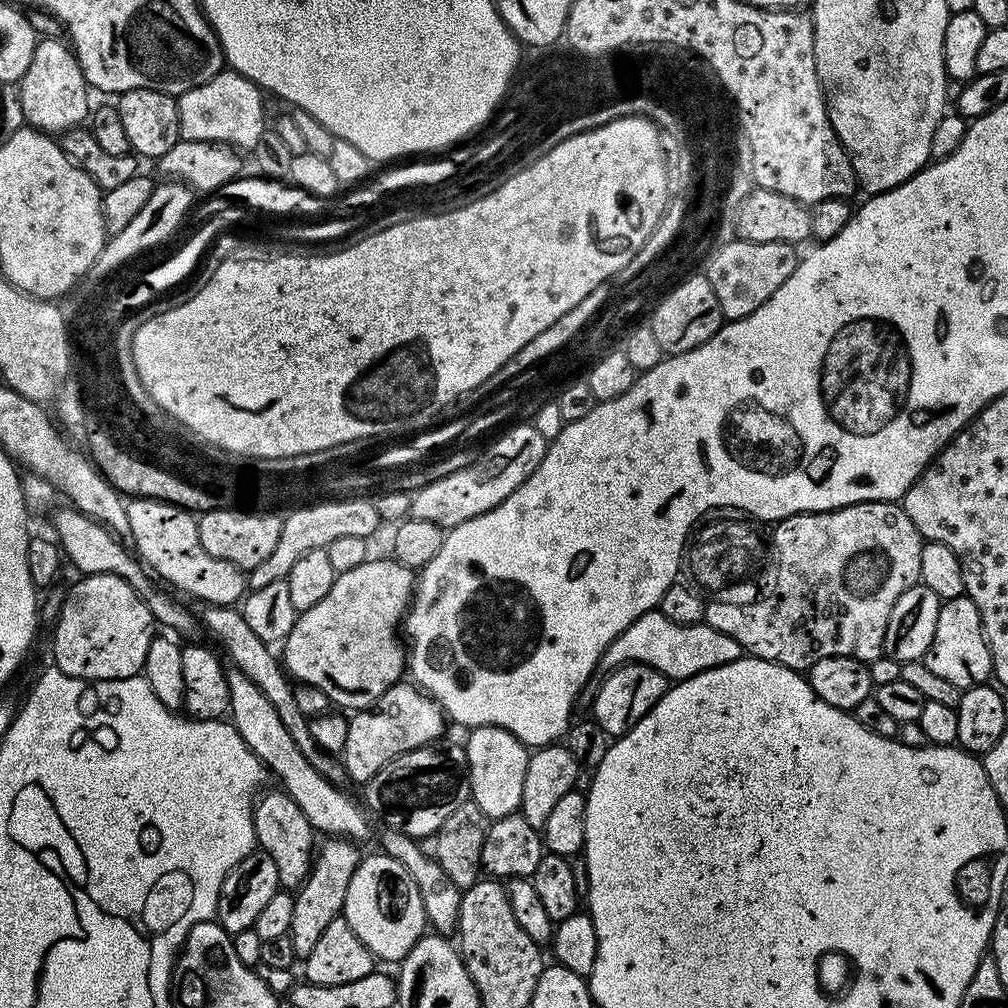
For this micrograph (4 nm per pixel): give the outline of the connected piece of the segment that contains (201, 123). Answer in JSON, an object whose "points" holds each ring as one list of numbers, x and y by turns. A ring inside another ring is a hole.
{"points":[[231,70,219,72,210,82,194,86,177,99,180,139,227,144,237,150,253,148,266,130,262,89,250,78]]}

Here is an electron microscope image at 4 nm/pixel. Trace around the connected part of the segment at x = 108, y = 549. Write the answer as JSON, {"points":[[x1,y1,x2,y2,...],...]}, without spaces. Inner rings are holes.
{"points":[[64,506,64,509,53,518,52,524,56,527,54,533,67,563,73,564,77,568,77,573,93,576,94,574,114,574,122,578,143,601,147,603,147,608,152,614,152,619,161,627,166,626,176,629,181,634,187,634,198,626,197,617,178,601,174,600,168,594,162,594,156,590,152,581,148,580,149,573,131,551,123,548,121,541,112,535,111,530,103,528,96,520,91,520,86,514,77,512,71,506],[145,572,145,573,144,573],[148,575,148,576,147,576]]}

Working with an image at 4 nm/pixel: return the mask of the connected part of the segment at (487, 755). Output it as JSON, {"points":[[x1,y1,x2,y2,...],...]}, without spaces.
{"points":[[482,726,471,729,467,733,468,740,463,741,468,759,468,777,472,787,470,799,486,814,489,821,500,820,503,816,509,816,511,812,519,809,522,802,522,782,526,779,526,766,528,765,529,749,514,734,502,730,498,726]]}

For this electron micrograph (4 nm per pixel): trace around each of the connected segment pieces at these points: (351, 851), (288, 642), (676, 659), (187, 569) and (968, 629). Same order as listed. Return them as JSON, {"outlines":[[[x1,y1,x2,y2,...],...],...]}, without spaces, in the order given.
{"outlines":[[[333,835,324,841,325,844,321,848,319,845,315,853,308,877,294,895,294,915,287,936,290,942,294,942,294,954,298,958,308,956,310,950,314,950,322,930,326,930,330,922,341,919,346,902,346,890,350,890,350,878,354,878,356,868,362,859,362,852,356,849,359,847,343,836]],[[369,558,355,570,339,573,334,586,330,586,330,594,326,594,318,606,310,606,310,610,299,613,290,634,282,642,282,664,287,675,293,681,322,690,340,710,368,709,386,694,386,690,399,683,406,672,402,625,414,595,414,572,395,558,387,559]],[[653,610,642,614,610,646,601,656,599,667,604,670,621,668,624,664,645,664,654,670,658,670,669,681,679,682,688,680,691,676,702,674,711,668,717,668,723,664,729,664,741,659,742,650,734,638,722,634,722,630,714,630,714,626,705,624,679,624,670,622,666,614,659,610]],[[132,498,127,505,132,531,130,540,136,543,135,555,153,573,156,571,166,583,173,584,178,591,196,600,202,600,205,605,236,606,243,601,246,595,245,569,222,562,222,558,214,558,214,554,202,550,197,517,193,513,161,500]],[[967,594,941,603,934,642,930,650,926,650,923,661,934,674,939,674,945,682,961,690,987,685,993,679,992,655,984,637,982,618,978,614,978,606,974,606]]]}

